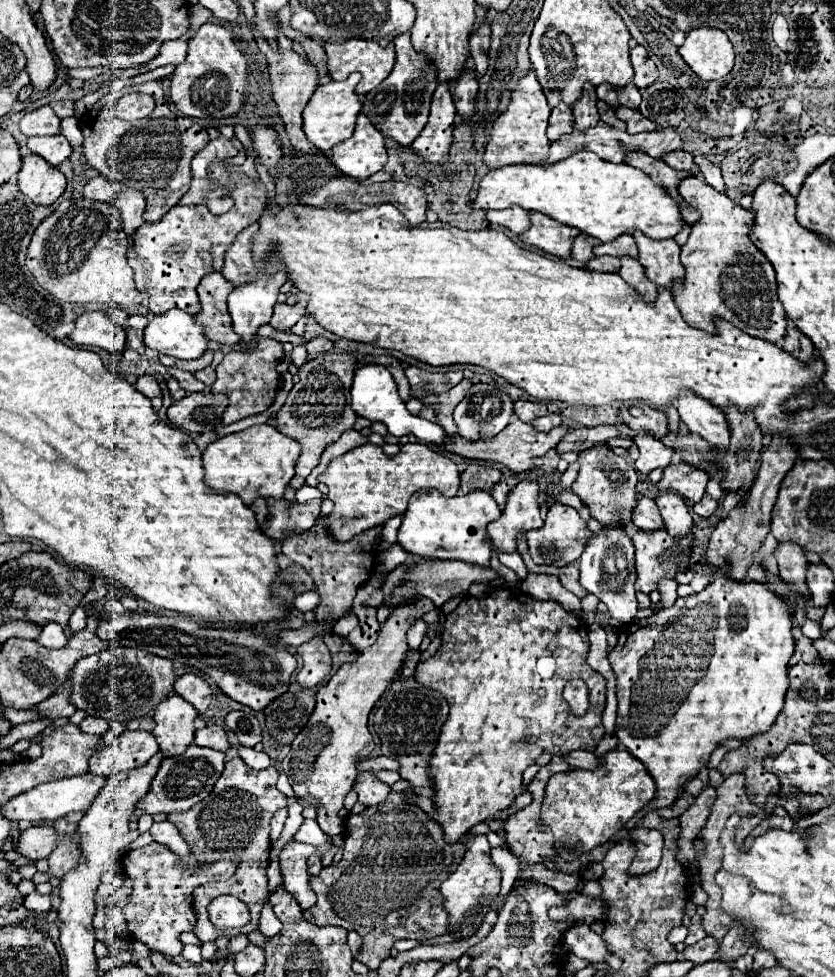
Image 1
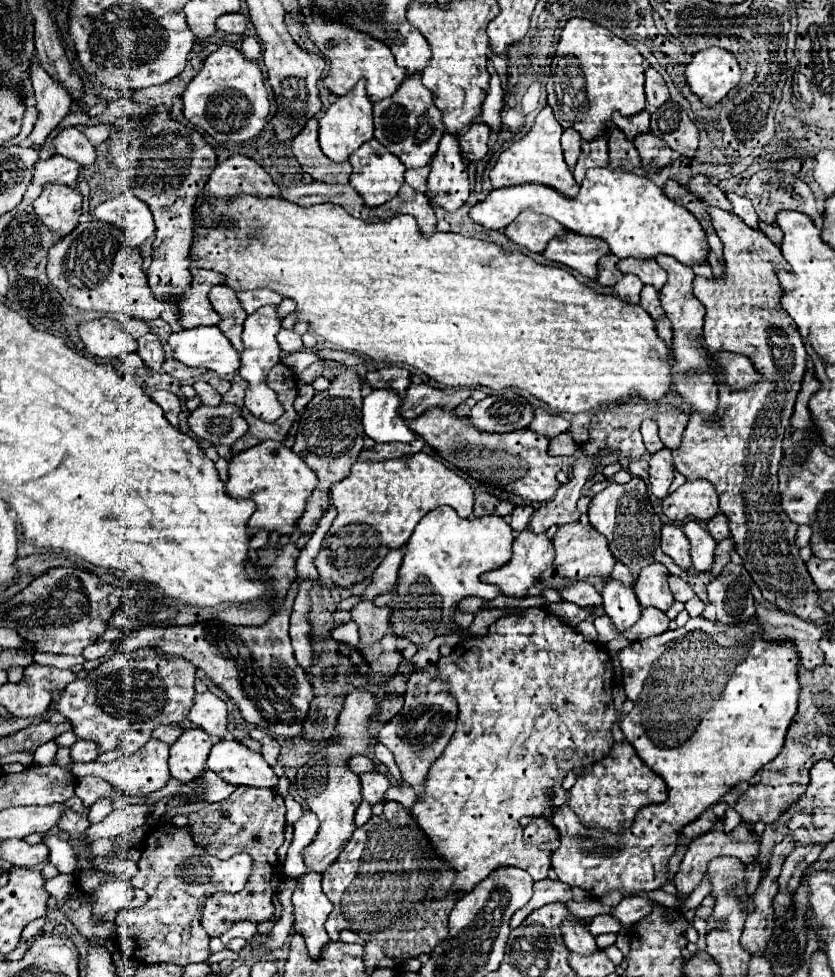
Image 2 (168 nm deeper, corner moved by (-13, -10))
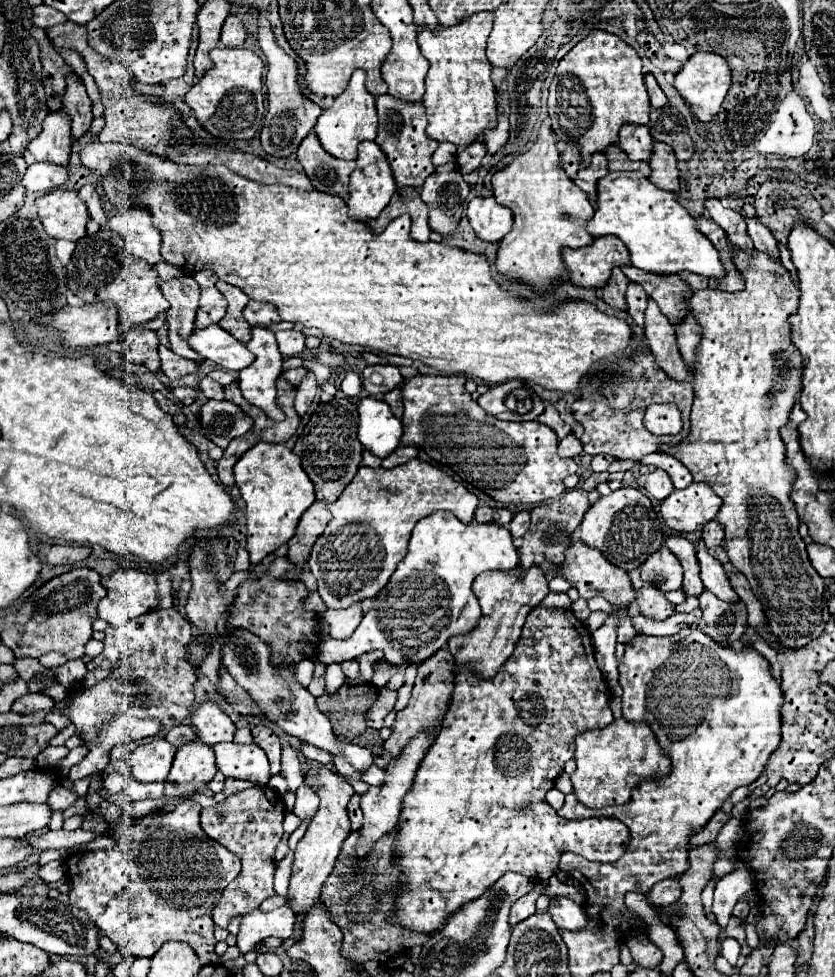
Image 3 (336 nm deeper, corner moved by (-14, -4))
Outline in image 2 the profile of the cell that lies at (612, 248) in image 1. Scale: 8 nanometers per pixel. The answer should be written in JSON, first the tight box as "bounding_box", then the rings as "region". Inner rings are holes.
{"bounding_box":[616,258,666,290],"region":[[[626,258],[626,260],[620,260],[616,266],[618,266],[618,270],[624,272],[624,274],[626,274],[626,272],[636,274],[644,284],[656,286],[656,290],[660,290],[660,288],[666,284],[666,272],[656,264],[654,258],[650,258],[650,260]]]}

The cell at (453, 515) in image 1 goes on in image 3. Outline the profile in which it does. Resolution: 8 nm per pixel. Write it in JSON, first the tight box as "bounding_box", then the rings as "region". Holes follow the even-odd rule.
{"bounding_box":[317,512,519,666],"region":[[[435,512],[415,524],[407,556],[399,562],[387,586],[375,596],[373,608],[363,616],[355,634],[349,640],[328,638],[322,641],[317,658],[319,662],[329,665],[369,654],[373,650],[381,650],[383,662],[391,666],[421,664],[427,658],[431,658],[439,648],[443,648],[453,634],[459,634],[459,630],[471,630],[471,626],[475,626],[475,618],[479,618],[479,604],[475,602],[475,594],[471,590],[473,580],[481,572],[487,570],[509,572],[515,566],[519,566],[519,554],[517,548],[513,546],[513,538],[507,528],[477,522],[463,524],[451,512]]]}

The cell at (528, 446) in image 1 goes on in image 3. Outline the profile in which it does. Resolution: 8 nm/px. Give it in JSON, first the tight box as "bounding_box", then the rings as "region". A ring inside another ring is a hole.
{"bounding_box":[403,374,577,504],"region":[[[417,374],[403,382],[403,446],[417,446],[429,458],[451,468],[461,480],[503,504],[539,504],[557,498],[569,474],[577,472],[571,458],[559,458],[555,432],[533,422],[503,422],[487,414],[465,390],[463,374]]]}

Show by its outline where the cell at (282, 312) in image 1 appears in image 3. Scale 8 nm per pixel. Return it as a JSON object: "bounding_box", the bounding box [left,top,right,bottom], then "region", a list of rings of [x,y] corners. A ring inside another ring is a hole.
{"bounding_box":[275,330,305,358],"region":[[[297,330],[275,332],[275,338],[277,338],[279,352],[283,354],[283,358],[301,356],[305,350],[305,334],[303,332],[297,332]]]}

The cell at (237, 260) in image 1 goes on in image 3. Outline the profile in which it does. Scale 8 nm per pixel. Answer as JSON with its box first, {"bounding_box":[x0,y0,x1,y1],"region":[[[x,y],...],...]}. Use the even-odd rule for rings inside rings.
{"bounding_box":[245,302,281,326],"region":[[[249,302],[245,306],[245,320],[251,326],[271,326],[271,324],[281,322],[279,314],[275,314],[271,306],[259,306],[259,302]]]}

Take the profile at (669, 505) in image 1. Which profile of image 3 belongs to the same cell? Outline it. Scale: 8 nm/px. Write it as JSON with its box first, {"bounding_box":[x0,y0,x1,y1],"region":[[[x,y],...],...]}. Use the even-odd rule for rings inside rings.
{"bounding_box":[697,540,739,604],"region":[[[703,540],[697,542],[697,558],[699,558],[701,580],[705,584],[705,590],[709,590],[711,594],[715,594],[723,602],[737,604],[739,598],[737,598],[735,590],[731,590],[731,584],[727,582],[727,576],[723,574],[721,562],[715,556],[709,554],[707,546],[703,546]]]}

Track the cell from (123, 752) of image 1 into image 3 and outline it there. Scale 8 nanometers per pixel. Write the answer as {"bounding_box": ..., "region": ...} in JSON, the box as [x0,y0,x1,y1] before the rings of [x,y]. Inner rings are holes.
{"bounding_box":[131,738,175,782],"region":[[[165,738],[141,744],[131,754],[133,776],[139,782],[165,782],[175,752],[175,746],[171,746]]]}

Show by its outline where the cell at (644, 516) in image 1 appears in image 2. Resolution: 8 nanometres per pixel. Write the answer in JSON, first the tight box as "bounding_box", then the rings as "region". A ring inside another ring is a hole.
{"bounding_box":[662,524,690,570],"region":[[[664,524],[662,526],[662,552],[668,554],[678,566],[682,566],[684,570],[690,570],[690,544],[682,532],[682,528],[678,524]]]}

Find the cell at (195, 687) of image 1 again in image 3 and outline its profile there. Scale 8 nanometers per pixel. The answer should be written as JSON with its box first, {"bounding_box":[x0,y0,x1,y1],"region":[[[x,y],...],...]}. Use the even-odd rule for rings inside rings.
{"bounding_box":[193,702,235,746],"region":[[[203,702],[197,712],[193,712],[193,726],[197,736],[207,746],[215,746],[219,742],[231,742],[235,734],[235,724],[231,718],[213,702]]]}

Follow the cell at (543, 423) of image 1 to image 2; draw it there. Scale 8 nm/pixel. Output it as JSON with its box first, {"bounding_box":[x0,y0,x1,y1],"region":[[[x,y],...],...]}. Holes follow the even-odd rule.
{"bounding_box":[548,432,578,456],"region":[[[562,432],[562,434],[554,436],[554,438],[550,438],[550,448],[548,448],[548,452],[554,454],[554,456],[570,456],[570,454],[576,452],[576,448],[578,448],[578,446],[576,446],[576,442],[572,440],[570,432]]]}

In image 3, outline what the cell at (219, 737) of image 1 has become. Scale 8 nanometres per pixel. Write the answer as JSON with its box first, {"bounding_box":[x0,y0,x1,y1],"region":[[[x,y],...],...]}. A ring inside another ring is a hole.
{"bounding_box":[215,742,269,784],"region":[[[219,742],[215,748],[217,770],[223,776],[249,780],[253,784],[269,782],[269,762],[263,750],[255,744],[235,744],[235,742]]]}

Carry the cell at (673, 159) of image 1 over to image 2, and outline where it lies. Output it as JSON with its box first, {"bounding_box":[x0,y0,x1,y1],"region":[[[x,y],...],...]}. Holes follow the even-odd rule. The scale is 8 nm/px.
{"bounding_box":[688,174,732,212],"region":[[[704,174],[694,176],[694,178],[690,180],[690,184],[688,184],[688,190],[694,192],[698,198],[706,200],[710,206],[718,206],[718,208],[728,210],[728,212],[732,210],[732,204],[728,202],[726,194],[724,194],[708,176],[704,176]]]}

